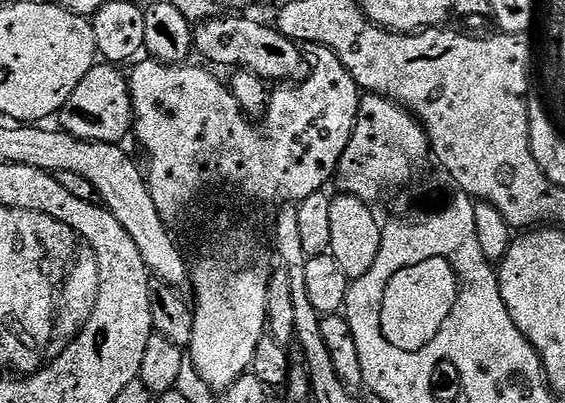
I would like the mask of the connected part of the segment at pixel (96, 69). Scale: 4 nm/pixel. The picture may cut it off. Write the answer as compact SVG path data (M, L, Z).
M96 62L77 82L77 90L69 94L65 106L57 114L57 124L60 129L73 134L82 140L105 142L106 144L119 144L133 128L131 115L131 85L128 77L123 76L118 67L106 62Z

